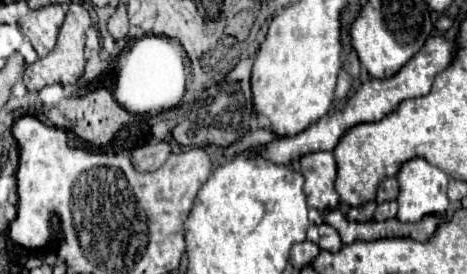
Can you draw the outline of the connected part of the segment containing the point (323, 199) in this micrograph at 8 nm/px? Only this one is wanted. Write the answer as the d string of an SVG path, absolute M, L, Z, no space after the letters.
M310 152L302 156L300 172L304 176L304 192L308 206L316 210L326 210L340 204L334 190L336 162L332 152Z

